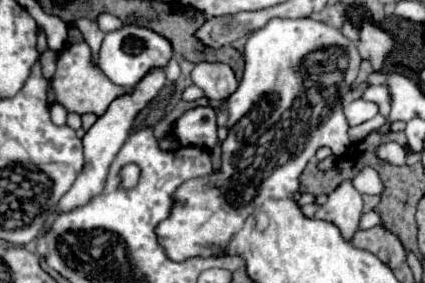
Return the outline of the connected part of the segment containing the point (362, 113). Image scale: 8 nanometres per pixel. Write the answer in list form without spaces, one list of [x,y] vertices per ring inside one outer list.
[[[357,99],[357,101],[347,103],[343,107],[343,113],[347,117],[347,123],[351,127],[355,127],[355,125],[361,125],[361,123],[373,119],[377,115],[377,105],[369,103],[369,101],[363,101],[363,99]]]

